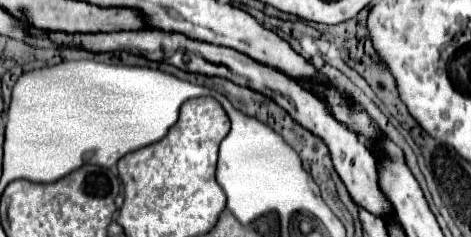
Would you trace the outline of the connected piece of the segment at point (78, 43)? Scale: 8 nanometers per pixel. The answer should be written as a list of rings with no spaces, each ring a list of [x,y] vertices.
[[[30,26],[26,32],[32,38],[48,38],[56,46],[66,46],[66,48],[80,48],[80,50],[88,50],[88,52],[112,52],[112,50],[132,52],[132,54],[144,56],[148,60],[172,64],[172,66],[176,66],[180,70],[186,70],[186,72],[200,72],[200,74],[206,74],[206,76],[222,76],[226,80],[232,80],[234,84],[254,88],[256,92],[264,92],[266,96],[276,100],[276,104],[280,104],[296,122],[300,122],[304,128],[308,128],[310,132],[314,132],[316,136],[320,136],[326,142],[336,172],[340,174],[340,178],[344,180],[350,196],[354,198],[354,202],[360,208],[368,210],[374,216],[380,216],[382,220],[384,220],[384,212],[392,212],[390,200],[386,200],[384,192],[380,190],[376,158],[372,156],[370,148],[354,132],[350,132],[346,126],[336,122],[332,118],[332,114],[328,112],[328,108],[322,104],[322,100],[312,96],[302,86],[294,84],[294,80],[290,80],[282,72],[278,72],[274,68],[268,68],[264,64],[256,64],[256,60],[252,60],[250,56],[244,56],[242,52],[236,52],[236,50],[224,48],[224,46],[214,46],[214,44],[190,40],[182,34],[168,34],[168,32],[160,32],[160,30],[148,30],[148,28],[140,30],[140,32],[112,32],[112,34],[110,32],[108,34],[76,32],[76,34],[64,34],[64,32],[40,32],[38,28]]]

